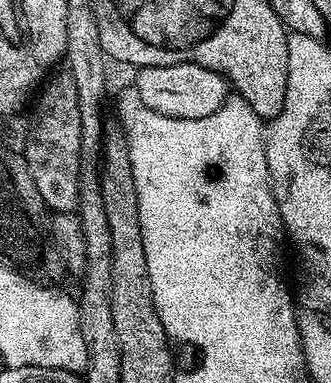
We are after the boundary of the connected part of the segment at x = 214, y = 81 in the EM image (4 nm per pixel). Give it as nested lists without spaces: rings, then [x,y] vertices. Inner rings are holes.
[[[174,63],[160,67],[141,67],[134,72],[133,86],[149,109],[167,119],[200,119],[221,109],[229,97],[229,84],[213,69],[192,63]]]

